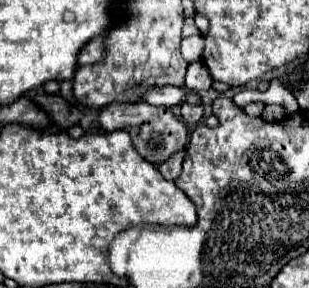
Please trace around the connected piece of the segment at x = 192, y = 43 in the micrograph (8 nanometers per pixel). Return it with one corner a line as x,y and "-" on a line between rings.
189,36
181,40
181,54
187,62
197,62
201,60
203,52
203,38
201,36

